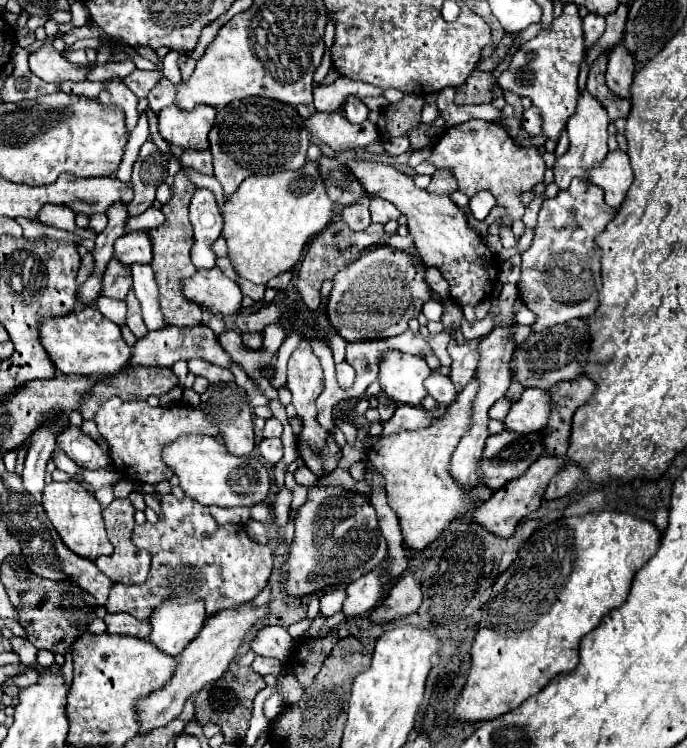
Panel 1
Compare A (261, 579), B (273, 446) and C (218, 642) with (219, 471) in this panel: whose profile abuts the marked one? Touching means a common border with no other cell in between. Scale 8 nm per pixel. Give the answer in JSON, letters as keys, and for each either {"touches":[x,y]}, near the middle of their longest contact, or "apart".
{"A":{"touches":[196,501]},"B":{"touches":[265,462]},"C":"apart"}

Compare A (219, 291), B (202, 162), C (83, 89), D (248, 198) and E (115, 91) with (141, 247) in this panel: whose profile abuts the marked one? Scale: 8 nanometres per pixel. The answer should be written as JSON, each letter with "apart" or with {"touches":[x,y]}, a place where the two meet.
{"A":"apart","B":"apart","C":"apart","D":"apart","E":"apart"}

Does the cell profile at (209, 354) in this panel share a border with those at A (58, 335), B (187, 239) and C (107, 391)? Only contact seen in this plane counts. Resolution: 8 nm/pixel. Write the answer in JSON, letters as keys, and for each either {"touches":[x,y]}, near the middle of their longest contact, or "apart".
{"A":{"touches":[130,357]},"B":{"touches":[185,326]},"C":{"touches":[149,365]}}

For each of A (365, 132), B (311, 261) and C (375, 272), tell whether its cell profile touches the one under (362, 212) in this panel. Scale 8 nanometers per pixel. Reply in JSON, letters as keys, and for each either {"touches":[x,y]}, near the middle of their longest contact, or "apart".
{"A":"apart","B":{"touches":[351,228]},"C":"apart"}

